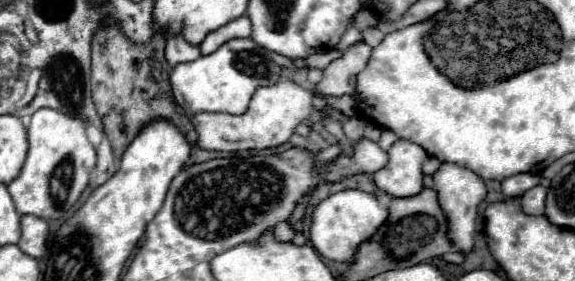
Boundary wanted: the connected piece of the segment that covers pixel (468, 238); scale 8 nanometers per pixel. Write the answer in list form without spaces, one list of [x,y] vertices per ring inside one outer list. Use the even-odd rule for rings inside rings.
[[[441,163],[441,167],[433,175],[433,183],[435,183],[435,191],[439,193],[441,207],[445,209],[445,213],[449,213],[449,239],[463,253],[471,251],[475,243],[475,231],[477,231],[477,219],[475,219],[477,209],[479,209],[479,203],[487,197],[485,181],[467,167],[461,167],[455,163]]]

